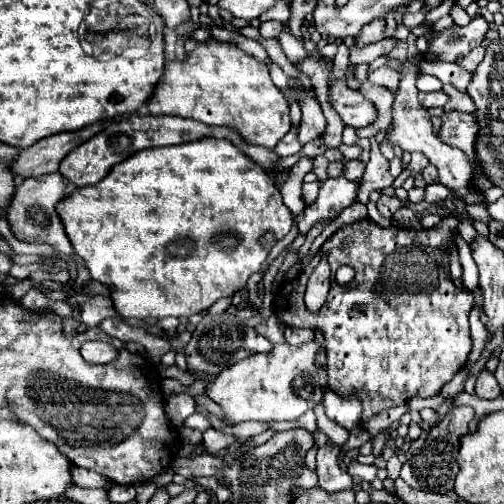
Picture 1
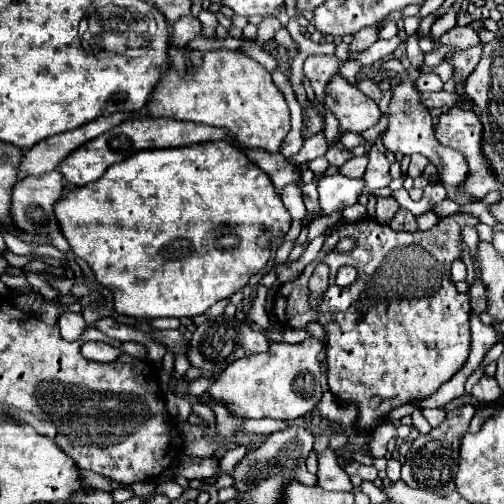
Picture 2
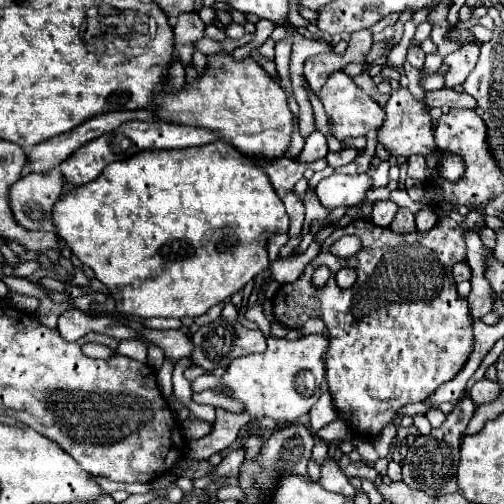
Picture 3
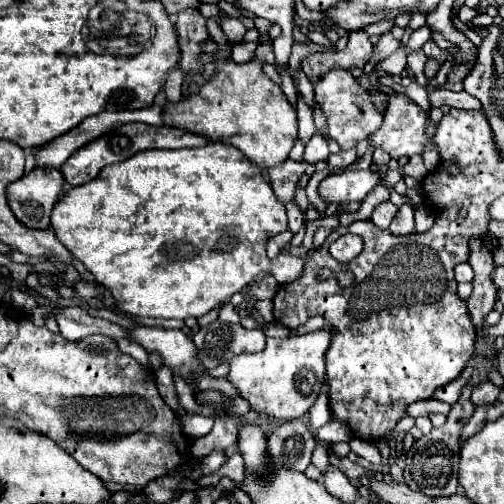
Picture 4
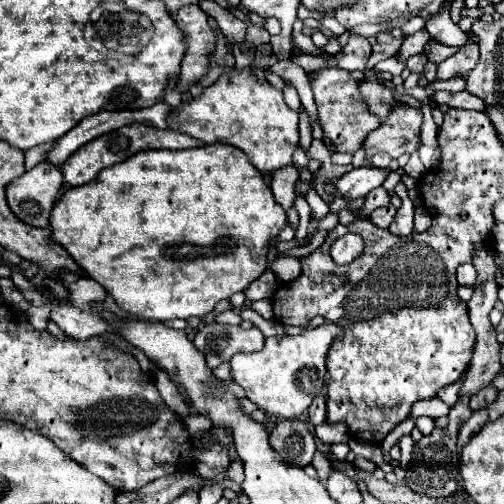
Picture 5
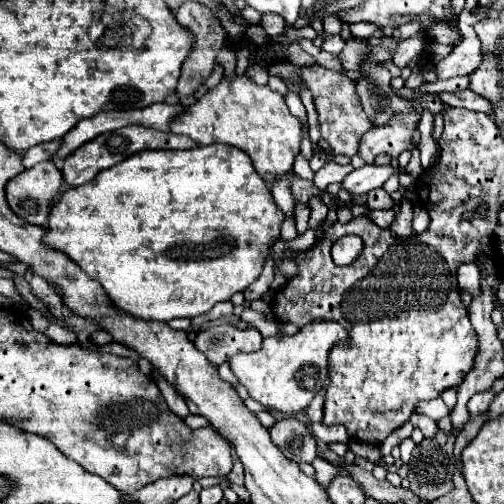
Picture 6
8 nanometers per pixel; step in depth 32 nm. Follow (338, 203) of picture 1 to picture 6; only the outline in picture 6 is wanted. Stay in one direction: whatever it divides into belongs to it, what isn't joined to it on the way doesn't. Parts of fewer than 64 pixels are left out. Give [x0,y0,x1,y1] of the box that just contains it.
[342,164,406,196]

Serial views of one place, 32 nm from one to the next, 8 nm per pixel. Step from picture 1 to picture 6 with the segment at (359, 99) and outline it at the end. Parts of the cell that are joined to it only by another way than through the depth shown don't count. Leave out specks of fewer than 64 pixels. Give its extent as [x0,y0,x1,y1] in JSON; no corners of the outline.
[284,66,372,156]

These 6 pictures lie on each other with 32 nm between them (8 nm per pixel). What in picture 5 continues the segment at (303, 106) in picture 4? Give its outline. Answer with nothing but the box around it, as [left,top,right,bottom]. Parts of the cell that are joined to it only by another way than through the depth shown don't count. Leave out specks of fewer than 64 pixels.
[299,108,312,152]

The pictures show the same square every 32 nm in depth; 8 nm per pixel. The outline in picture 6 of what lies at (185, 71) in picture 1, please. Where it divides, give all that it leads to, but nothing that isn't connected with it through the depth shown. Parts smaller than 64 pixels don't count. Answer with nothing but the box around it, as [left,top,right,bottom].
[172,76,302,184]

